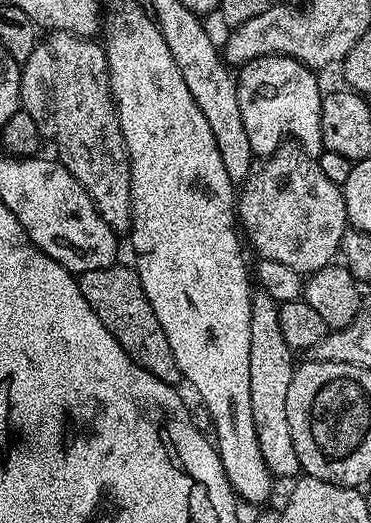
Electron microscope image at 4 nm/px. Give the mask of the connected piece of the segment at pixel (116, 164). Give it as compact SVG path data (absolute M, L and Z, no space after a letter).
M74 33L48 34L49 50L55 55L55 142L62 165L71 171L74 179L87 191L87 195L95 203L99 215L118 235L128 234L133 227L131 215L131 167L129 152L123 139L123 131L119 127L117 105L113 101L113 88L109 82L109 68L105 46L100 40L77 37Z

